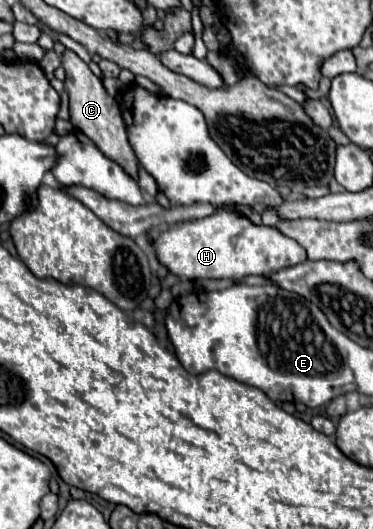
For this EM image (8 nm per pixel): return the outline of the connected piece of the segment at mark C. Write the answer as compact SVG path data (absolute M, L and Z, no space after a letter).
M72 51L62 55L62 67L66 69L66 89L70 95L70 121L74 129L82 131L88 139L96 143L96 147L112 161L116 161L134 181L138 181L138 159L128 141L128 131L122 121L120 105L114 97L110 97L102 85L102 81L88 69L88 65Z

